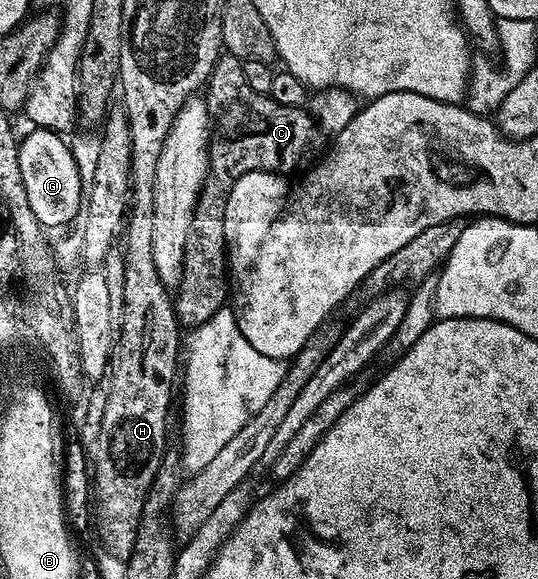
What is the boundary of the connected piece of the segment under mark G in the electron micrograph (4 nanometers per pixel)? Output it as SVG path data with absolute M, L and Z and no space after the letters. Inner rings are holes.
M31 130L18 145L21 175L28 190L29 206L47 230L63 228L66 224L74 225L85 208L85 186L83 190L79 164L70 146L63 140L66 139L58 132Z

